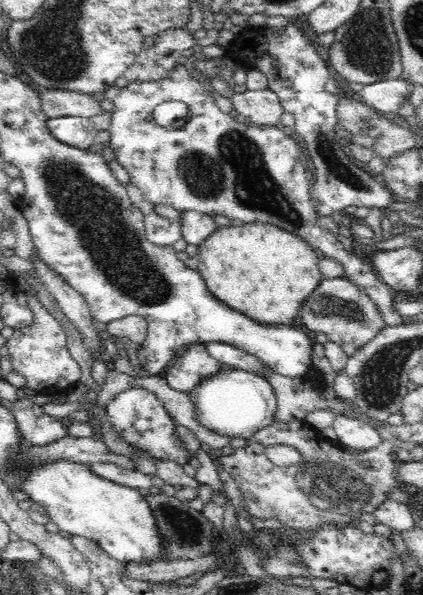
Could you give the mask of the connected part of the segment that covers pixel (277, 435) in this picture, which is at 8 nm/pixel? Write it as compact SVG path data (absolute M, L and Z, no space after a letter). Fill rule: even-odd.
M293 420L273 422L267 428L261 428L244 448L235 449L228 456L221 456L220 461L223 469L239 486L250 516L259 520L269 520L275 516L285 526L310 531L323 523L337 523L341 526L357 523L361 514L372 513L387 499L386 494L393 488L399 488L398 461L394 455L397 445L390 440L383 440L377 448L353 455L345 452L339 444L325 440L321 432L311 428L307 420ZM269 446L291 446L302 455L302 462L296 466L277 467L265 455L265 448Z

